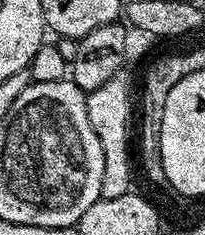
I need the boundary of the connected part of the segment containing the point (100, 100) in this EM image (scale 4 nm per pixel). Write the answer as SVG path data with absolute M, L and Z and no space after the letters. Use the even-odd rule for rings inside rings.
M127 68L119 69L102 87L87 94L88 118L98 143L102 143L102 187L101 197L118 199L133 188L132 161L134 165L134 137L128 132L134 129L134 93L132 97L132 77Z

